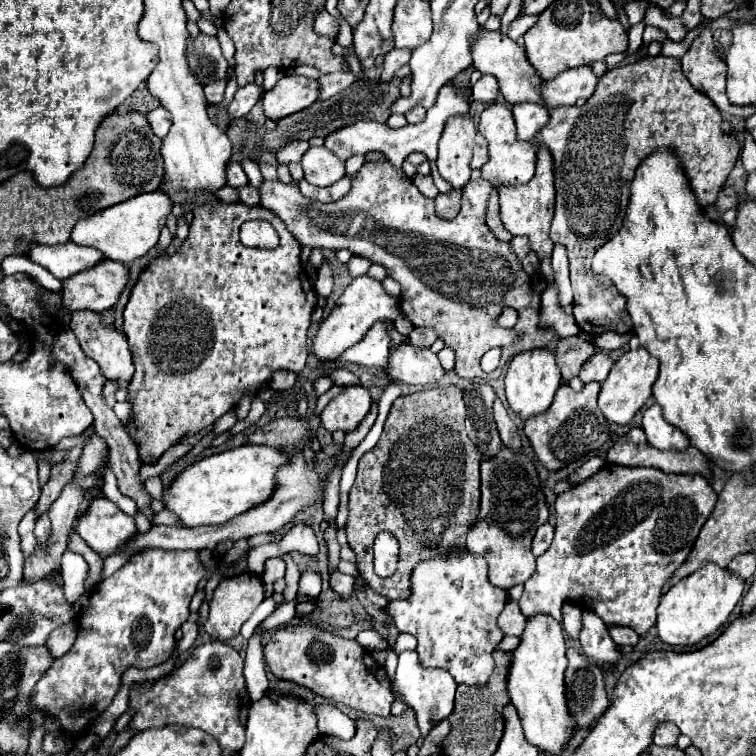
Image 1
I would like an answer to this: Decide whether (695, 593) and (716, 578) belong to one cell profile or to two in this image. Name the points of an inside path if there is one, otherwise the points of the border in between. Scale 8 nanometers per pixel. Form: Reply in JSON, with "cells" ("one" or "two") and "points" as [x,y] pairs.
{"cells":"one","points":[[706,599],[720,582]]}

